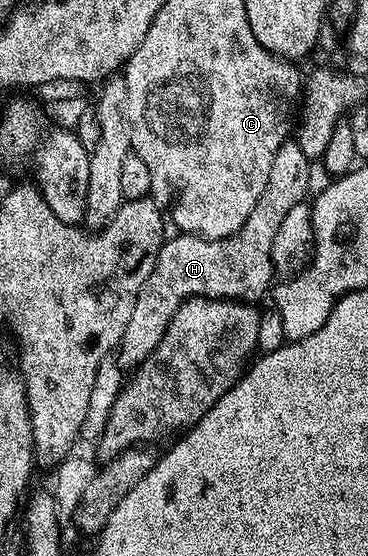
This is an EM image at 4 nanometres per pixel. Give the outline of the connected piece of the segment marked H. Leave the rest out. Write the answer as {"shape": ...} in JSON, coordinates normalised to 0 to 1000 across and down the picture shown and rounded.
{"shape":[[[783,250],[753,272],[753,281],[742,284],[742,302],[731,306],[731,329],[720,329],[720,344],[709,344],[709,358],[698,358],[698,372],[688,372],[688,387],[677,387],[677,394],[666,394],[655,415],[644,415],[611,430],[568,430],[565,426],[538,426],[530,419],[486,419],[473,423],[476,426],[457,424],[446,432],[438,444],[438,459],[427,459],[427,480],[416,480],[416,489],[408,491],[405,502],[394,502],[394,511],[386,513],[383,523],[372,523],[372,545],[361,545],[361,567],[351,572],[351,588],[340,588],[340,603],[323,612],[318,644],[323,642],[329,655],[348,656],[348,660],[380,656],[410,637],[416,624],[427,624],[427,617],[438,617],[438,603],[448,603],[448,588],[459,588],[459,577],[470,574],[481,556],[511,541],[516,534],[611,534],[633,541],[693,545],[701,543],[701,534],[715,534],[723,527],[728,532],[731,522],[742,513],[742,504],[736,505],[736,491],[742,493],[736,453],[742,451],[745,424],[764,401],[772,399],[774,387],[783,387],[799,371],[829,362],[834,338],[845,333],[845,300],[851,300],[848,291],[818,272],[807,254],[802,250]]]}

